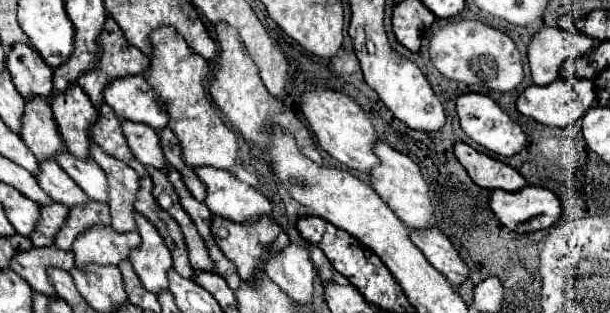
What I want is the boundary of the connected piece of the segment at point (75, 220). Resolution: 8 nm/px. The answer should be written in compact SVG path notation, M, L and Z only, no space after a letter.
M91 201L83 207L71 207L69 219L67 219L63 231L59 231L59 237L55 239L55 245L63 251L71 251L73 241L81 233L85 233L87 229L91 229L95 225L111 225L111 215L109 215L107 205Z

